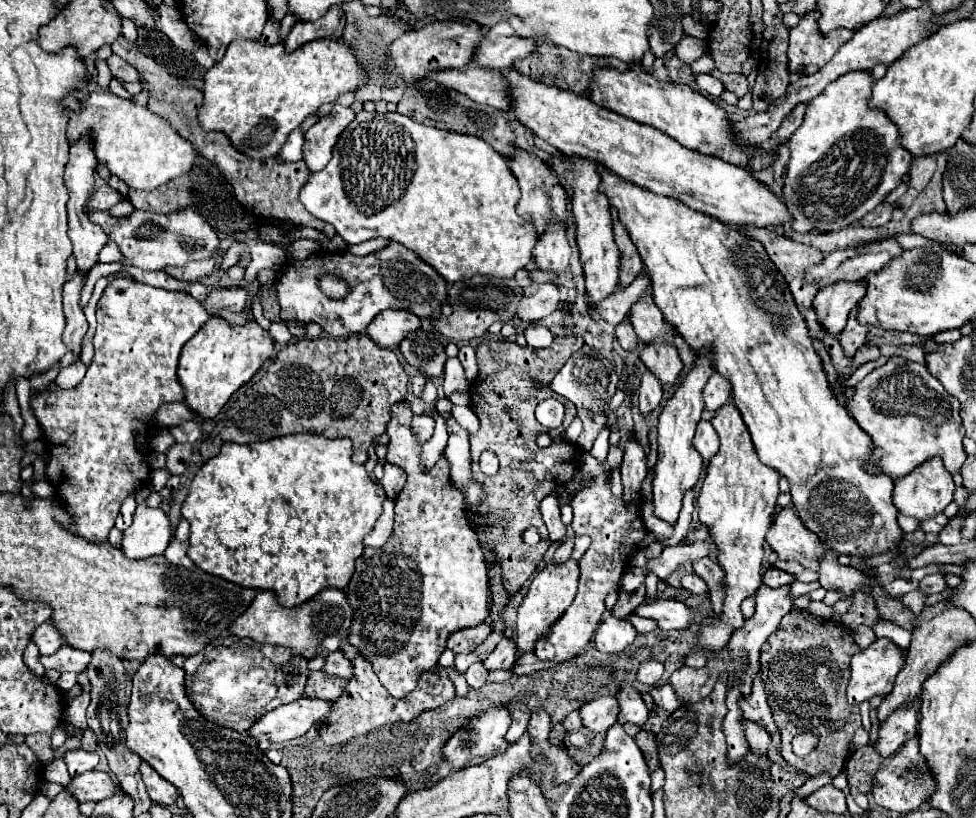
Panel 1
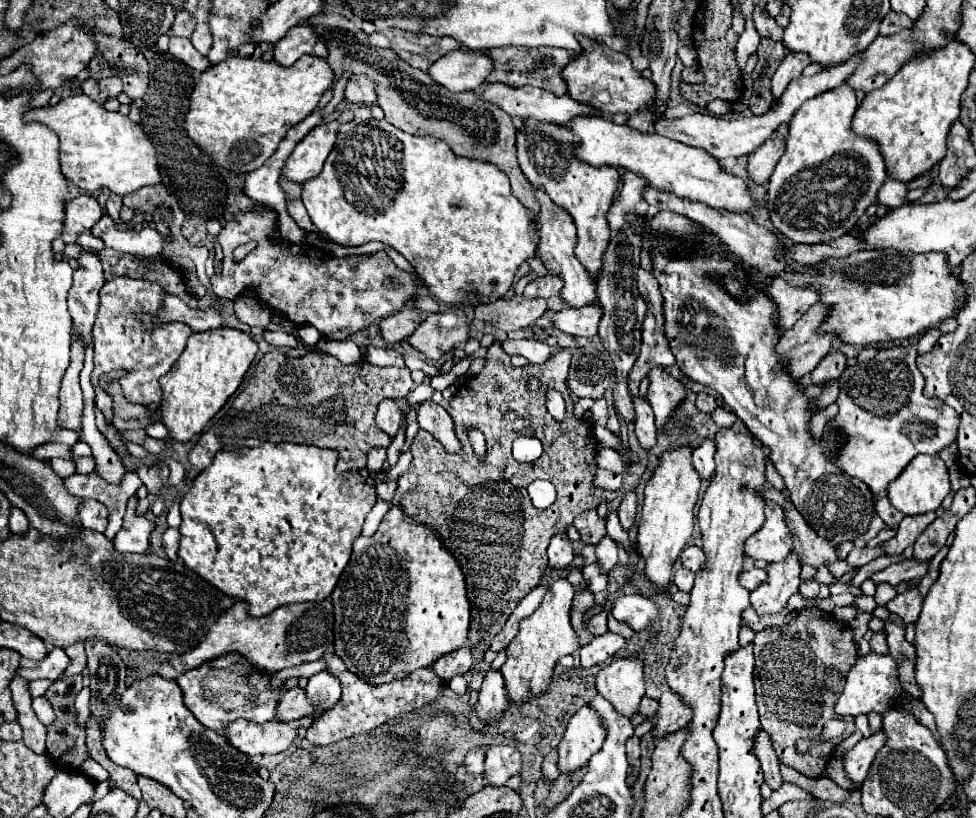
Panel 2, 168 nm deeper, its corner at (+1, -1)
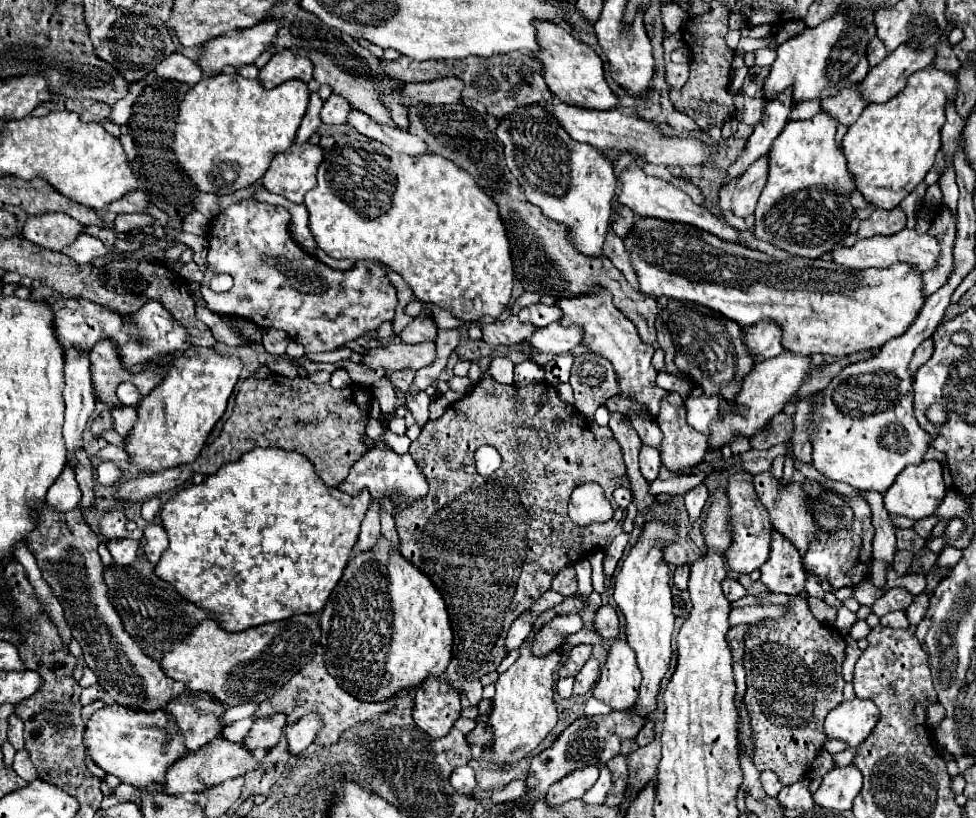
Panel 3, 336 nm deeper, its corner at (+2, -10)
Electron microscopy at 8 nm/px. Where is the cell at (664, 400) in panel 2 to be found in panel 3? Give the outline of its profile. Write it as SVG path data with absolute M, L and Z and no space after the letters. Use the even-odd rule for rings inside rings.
M670 392L662 398L656 422L664 434L660 456L668 470L690 468L704 460L704 454L708 452L708 436L698 434L686 422L686 406L680 394Z

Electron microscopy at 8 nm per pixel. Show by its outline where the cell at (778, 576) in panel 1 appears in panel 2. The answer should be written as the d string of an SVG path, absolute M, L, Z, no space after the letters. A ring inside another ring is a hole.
M753 567L753 569L749 569L749 571L743 571L743 573L739 575L739 581L741 581L741 585L743 585L745 589L753 591L753 589L757 589L757 585L761 585L761 583L765 581L765 571Z

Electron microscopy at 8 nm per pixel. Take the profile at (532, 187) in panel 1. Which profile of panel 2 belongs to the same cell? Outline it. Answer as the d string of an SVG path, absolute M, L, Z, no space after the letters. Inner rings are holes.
M535 189L535 195L537 195L539 205L541 205L541 211L539 211L537 223L535 223L535 231L539 235L537 253L539 253L539 259L543 261L543 265L547 267L549 273L563 277L561 299L573 309L579 309L579 307L585 307L585 305L599 305L599 299L597 299L597 293L595 293L595 279L587 273L587 269L575 257L577 233L575 233L575 225L573 225L571 217L561 207L557 209L553 205L553 201L547 199L543 189Z

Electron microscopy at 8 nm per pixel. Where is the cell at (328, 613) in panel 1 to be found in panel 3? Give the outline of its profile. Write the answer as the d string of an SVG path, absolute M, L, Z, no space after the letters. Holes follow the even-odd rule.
M312 614L292 616L274 624L248 628L244 632L226 632L208 618L190 634L188 642L174 644L162 658L162 670L186 684L192 692L208 692L228 706L246 702L264 702L274 696L302 666L312 662L320 646L320 620Z

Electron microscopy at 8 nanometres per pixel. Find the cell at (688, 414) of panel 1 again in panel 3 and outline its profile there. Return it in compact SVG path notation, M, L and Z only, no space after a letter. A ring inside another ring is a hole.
M656 518L644 524L638 542L632 546L628 558L622 564L622 572L616 576L614 584L614 600L618 608L626 616L626 640L630 648L636 652L636 662L642 672L642 686L638 694L638 702L634 710L646 716L656 708L656 696L660 680L664 678L670 658L672 658L672 632L674 632L674 604L670 594L670 578L672 570L670 564L664 560L664 546L676 542L678 538L678 524L670 518Z

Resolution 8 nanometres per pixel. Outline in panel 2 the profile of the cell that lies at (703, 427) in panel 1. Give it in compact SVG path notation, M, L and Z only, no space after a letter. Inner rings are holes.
M705 439L705 441L693 451L693 467L695 467L695 471L699 471L701 481L711 479L713 473L715 473L713 455L715 455L715 445L713 445L713 441L709 441L709 439Z

